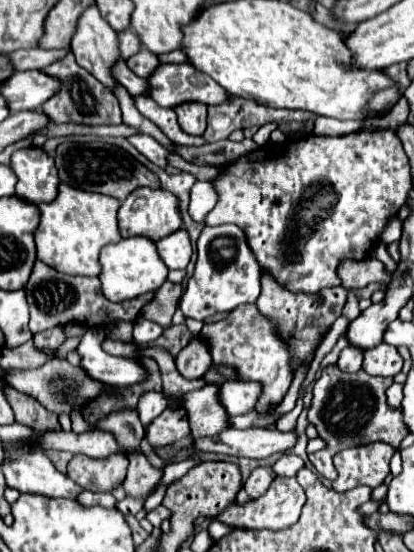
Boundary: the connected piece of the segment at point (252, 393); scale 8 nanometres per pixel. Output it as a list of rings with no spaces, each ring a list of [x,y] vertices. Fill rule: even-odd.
[[[223,382],[219,396],[229,416],[239,416],[255,408],[255,402],[259,400],[259,390],[259,382]]]

